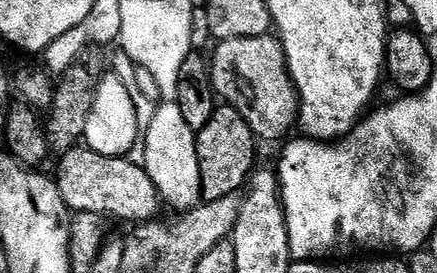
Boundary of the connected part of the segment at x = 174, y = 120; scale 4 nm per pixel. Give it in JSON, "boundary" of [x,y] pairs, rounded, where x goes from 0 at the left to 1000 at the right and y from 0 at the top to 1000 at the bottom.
{"boundary":[[[380,366],[341,421],[343,451],[330,462],[330,520],[323,604],[348,674],[362,692],[364,729],[389,755],[400,755],[407,777],[423,777],[455,751],[462,725],[458,674],[458,601],[449,557],[449,484],[421,440],[421,410],[412,410],[405,370]]]}

